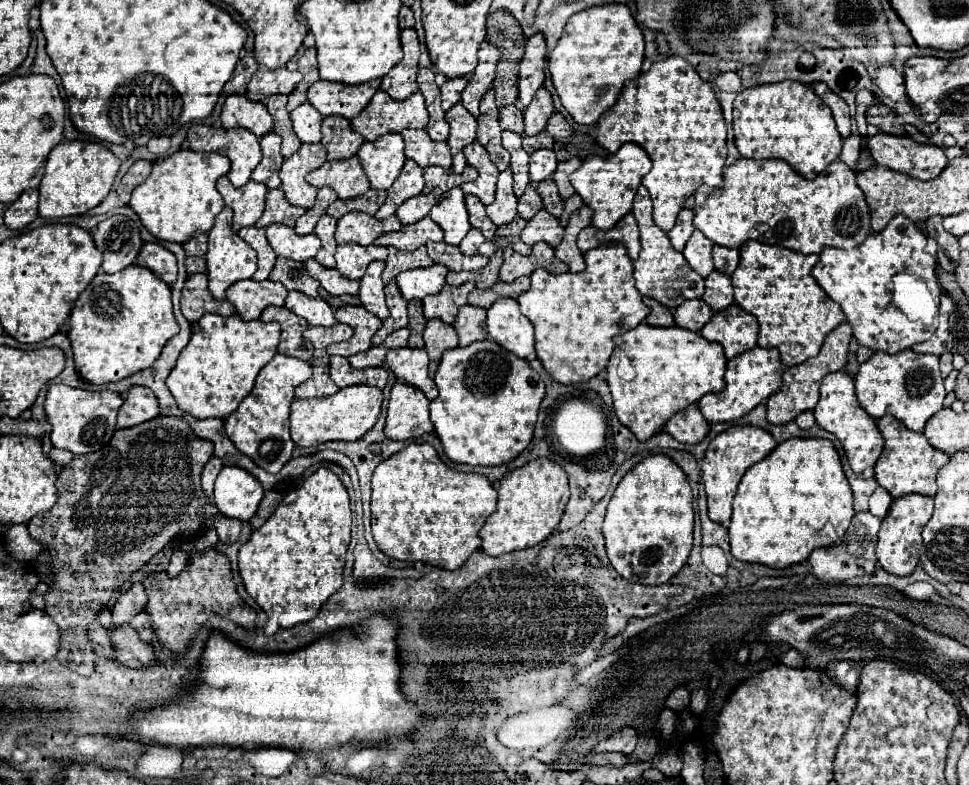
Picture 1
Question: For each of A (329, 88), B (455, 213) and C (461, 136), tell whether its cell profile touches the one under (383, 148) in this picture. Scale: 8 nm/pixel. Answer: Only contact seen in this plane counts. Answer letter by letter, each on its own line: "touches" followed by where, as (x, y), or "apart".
A: apart
B: apart
C: apart

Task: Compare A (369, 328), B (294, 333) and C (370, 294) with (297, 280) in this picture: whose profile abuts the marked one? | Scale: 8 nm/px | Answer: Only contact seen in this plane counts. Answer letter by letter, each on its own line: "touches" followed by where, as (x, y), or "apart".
A: apart
B: apart
C: apart

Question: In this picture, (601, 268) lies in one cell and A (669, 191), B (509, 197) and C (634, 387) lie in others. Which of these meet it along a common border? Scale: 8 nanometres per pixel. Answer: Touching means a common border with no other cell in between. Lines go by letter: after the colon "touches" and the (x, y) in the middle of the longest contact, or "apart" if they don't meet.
A: apart
B: apart
C: touches (614, 341)

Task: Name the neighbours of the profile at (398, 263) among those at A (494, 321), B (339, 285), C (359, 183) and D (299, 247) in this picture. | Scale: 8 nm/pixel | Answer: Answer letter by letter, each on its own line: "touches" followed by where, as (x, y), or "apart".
A: apart
B: apart
C: apart
D: apart

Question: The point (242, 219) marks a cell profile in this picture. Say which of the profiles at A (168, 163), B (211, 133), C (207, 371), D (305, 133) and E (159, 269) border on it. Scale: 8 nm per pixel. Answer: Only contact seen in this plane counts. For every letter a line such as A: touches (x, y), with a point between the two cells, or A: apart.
A: touches (218, 190)
B: touches (233, 184)
C: apart
D: apart
E: apart

